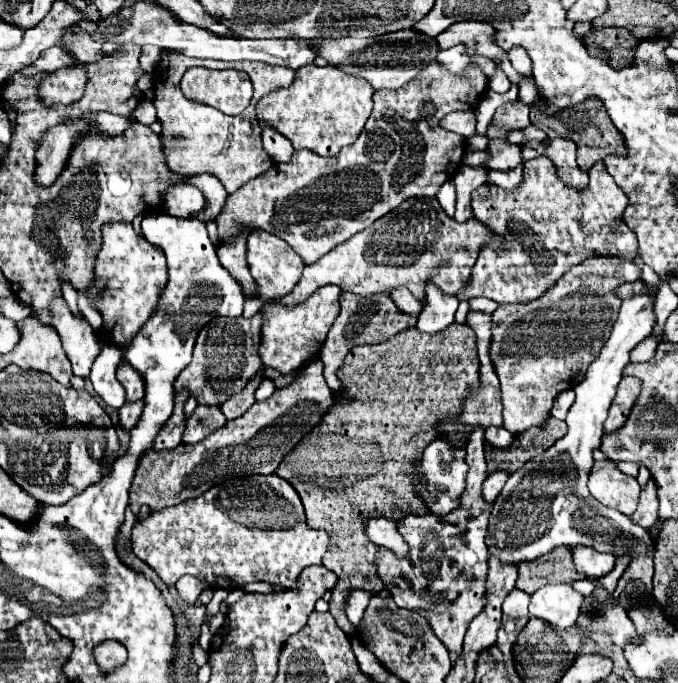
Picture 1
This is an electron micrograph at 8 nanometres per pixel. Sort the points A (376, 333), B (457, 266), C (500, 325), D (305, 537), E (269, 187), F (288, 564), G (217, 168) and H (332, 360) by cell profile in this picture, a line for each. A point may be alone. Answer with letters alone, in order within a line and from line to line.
A H
B
C
D F
E
G

